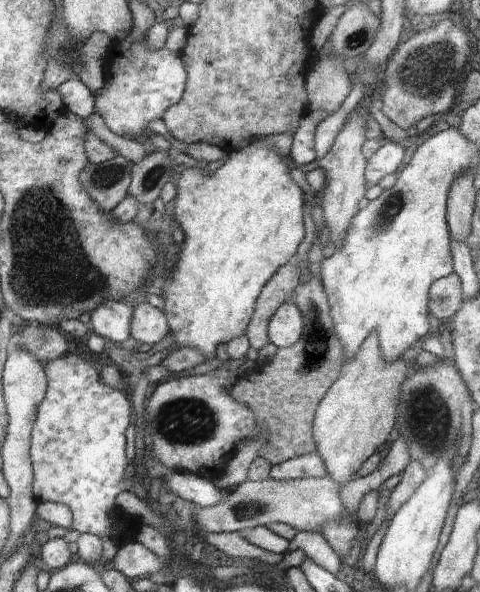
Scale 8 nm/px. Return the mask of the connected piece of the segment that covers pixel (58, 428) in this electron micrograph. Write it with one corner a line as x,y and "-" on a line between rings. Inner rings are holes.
66,353
61,357
49,360
46,364
43,364
43,366
47,378
47,389
44,398
40,401
40,404
37,404
35,419
33,420
29,438
29,453
33,466
32,490
35,500
37,502
50,501
66,505
72,513
71,528
74,530
79,530
82,533
92,533
93,535
104,538
110,537
112,540
116,540
120,535
126,535
124,532
130,530
133,524
132,520
126,516
122,516
122,513
120,522
114,520
114,512
116,512
116,510
114,510
114,506
116,506
114,500
116,500
116,496
118,496
122,490
126,491
126,488
131,488
136,496
146,501
148,493
148,491
146,492
144,488
141,487
140,483
137,482
136,477
141,477
141,474
135,473
133,477
126,478
126,468
128,468
128,464
130,463
130,460
126,460
126,428
128,428
128,424
130,424
130,402
128,402
128,398
124,396
124,391
121,388
114,390
114,388
110,388
107,384
102,384
102,380
98,378
98,372
94,370
94,366
88,364
88,362
84,362
78,355
-
116,528
121,528
120,535
114,535

